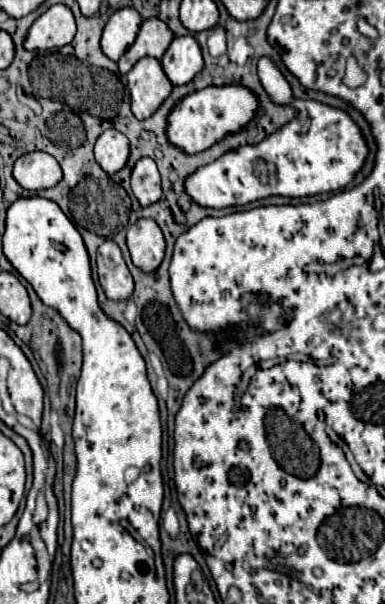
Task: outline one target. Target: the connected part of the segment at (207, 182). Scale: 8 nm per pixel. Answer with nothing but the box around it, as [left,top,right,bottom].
[185,100,369,208]

